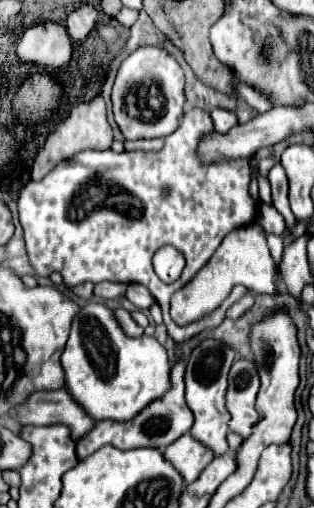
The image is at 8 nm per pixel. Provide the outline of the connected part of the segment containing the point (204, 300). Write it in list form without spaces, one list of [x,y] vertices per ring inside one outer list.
[[[258,222],[248,224],[248,228],[238,228],[236,232],[230,232],[222,240],[222,244],[214,252],[214,256],[208,260],[208,264],[184,288],[174,292],[172,308],[170,308],[172,320],[178,326],[186,326],[186,324],[192,324],[192,322],[198,322],[198,320],[210,316],[228,298],[230,290],[236,284],[242,284],[256,294],[268,294],[268,296],[280,294],[278,266],[270,256],[266,232]]]

